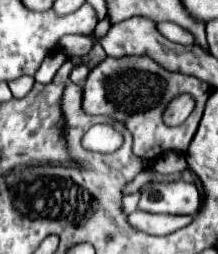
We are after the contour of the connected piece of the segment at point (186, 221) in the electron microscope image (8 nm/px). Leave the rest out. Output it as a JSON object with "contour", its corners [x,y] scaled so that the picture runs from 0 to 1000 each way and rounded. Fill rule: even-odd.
{"contour":[[[619,827],[592,843],[592,882],[665,921],[766,929],[794,921],[885,874],[885,850],[757,850],[757,843],[683,843],[656,827]]]}

